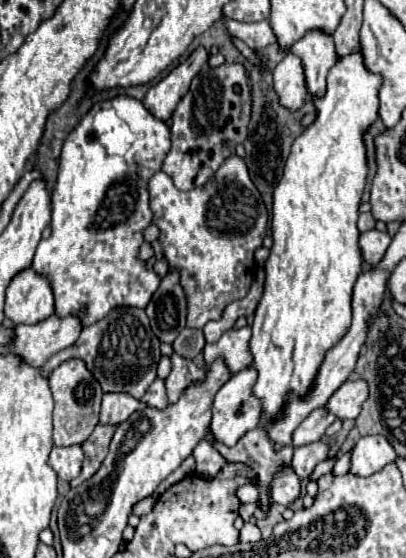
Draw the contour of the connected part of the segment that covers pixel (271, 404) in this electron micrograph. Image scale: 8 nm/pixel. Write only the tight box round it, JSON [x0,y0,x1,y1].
[251,49,381,419]

